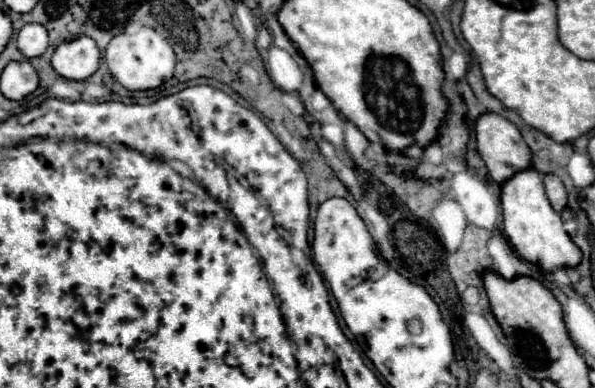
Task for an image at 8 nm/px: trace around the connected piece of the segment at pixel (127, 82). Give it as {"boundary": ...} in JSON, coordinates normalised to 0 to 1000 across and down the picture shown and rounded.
{"boundary":[[[237,70],[230,85],[203,85],[193,101],[187,101],[180,131],[176,131],[176,157],[183,168],[183,183],[190,198],[217,235],[234,235],[234,229],[261,229],[274,209],[291,198],[291,178],[297,162],[294,131],[287,116],[254,70]]]}

